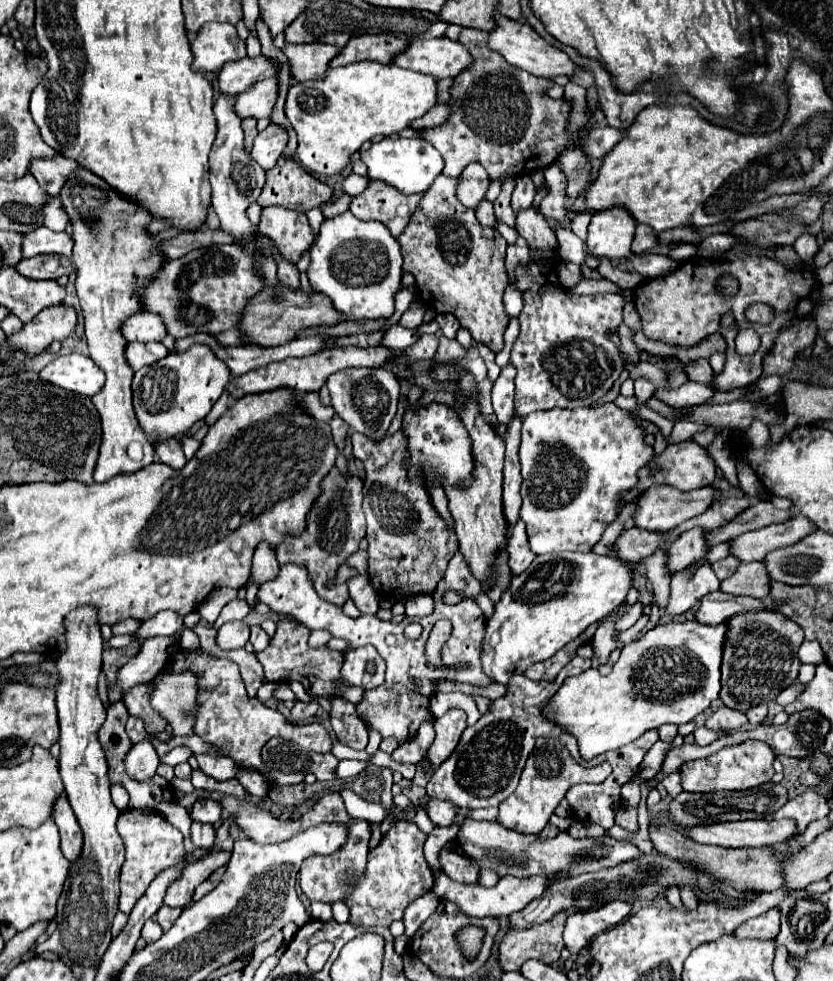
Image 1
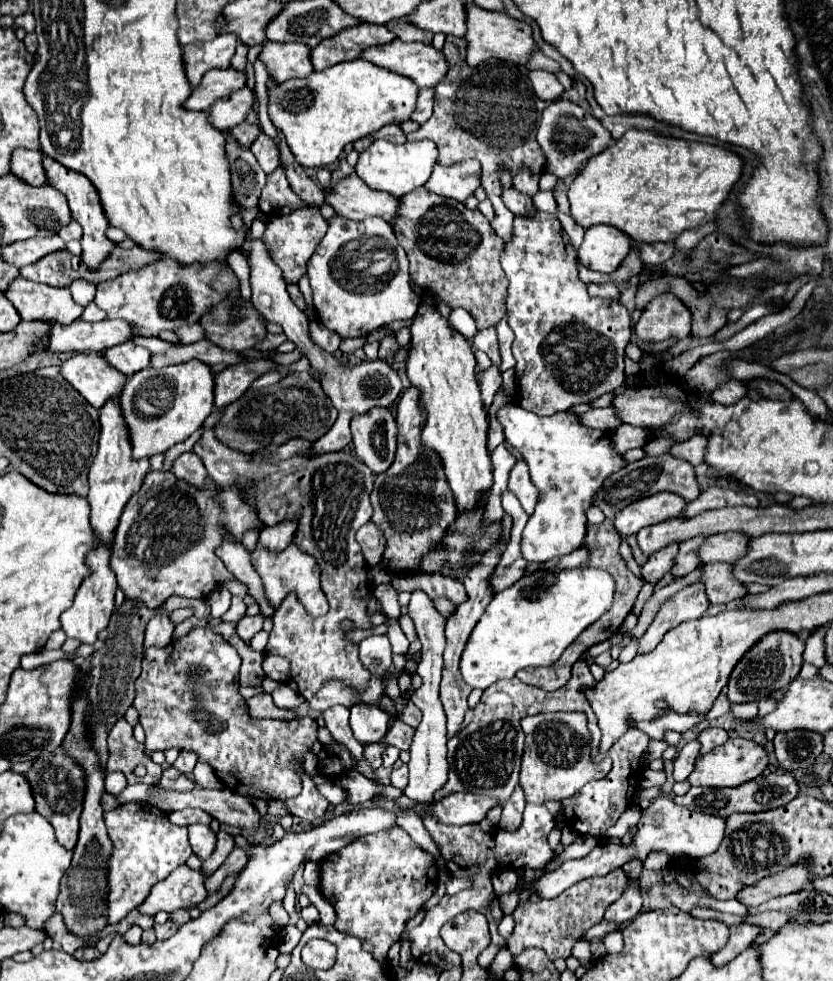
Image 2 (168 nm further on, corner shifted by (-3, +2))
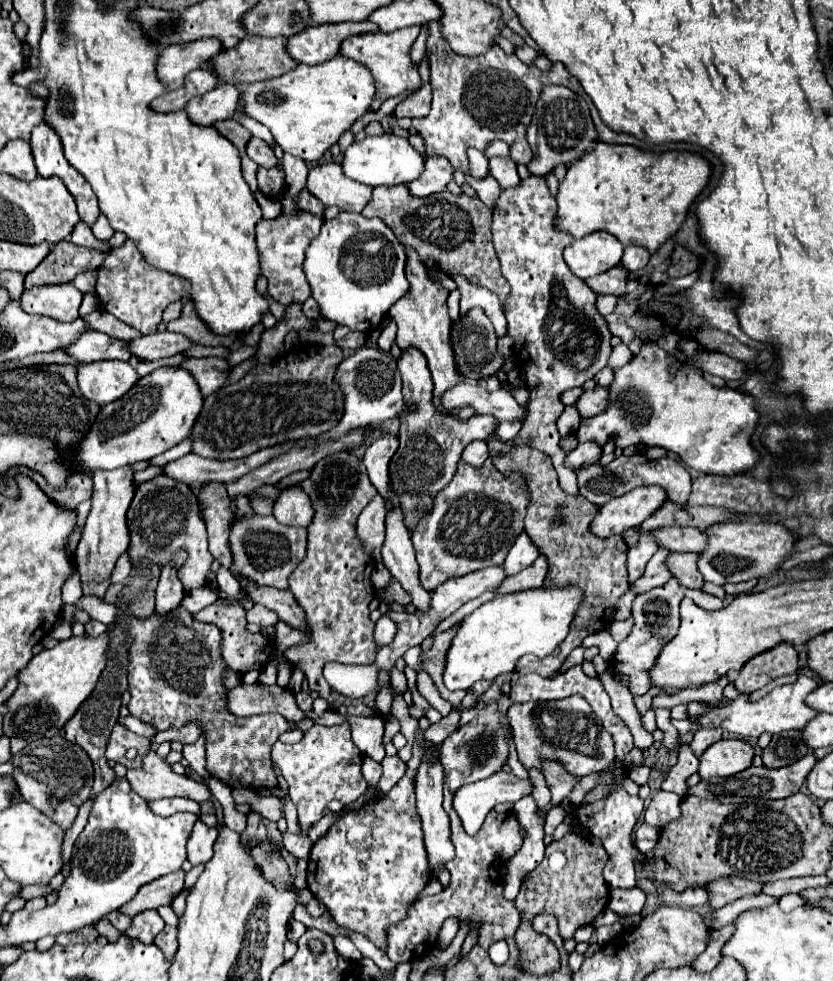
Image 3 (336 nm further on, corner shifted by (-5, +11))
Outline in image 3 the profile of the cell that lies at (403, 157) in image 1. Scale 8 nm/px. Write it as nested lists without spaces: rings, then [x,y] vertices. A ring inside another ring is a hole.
[[[380,134],[380,136],[366,136],[362,142],[354,142],[344,152],[344,174],[350,176],[356,182],[368,184],[368,186],[396,186],[396,184],[408,184],[424,172],[424,154],[412,148],[408,138],[394,136],[394,134]]]

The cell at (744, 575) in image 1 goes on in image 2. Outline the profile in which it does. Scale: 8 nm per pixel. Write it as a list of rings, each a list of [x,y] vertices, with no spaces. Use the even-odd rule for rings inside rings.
[[[704,563],[700,581],[706,587],[706,597],[714,605],[730,603],[734,599],[742,599],[746,595],[746,589],[738,585],[738,581],[730,581],[730,565],[726,563]]]

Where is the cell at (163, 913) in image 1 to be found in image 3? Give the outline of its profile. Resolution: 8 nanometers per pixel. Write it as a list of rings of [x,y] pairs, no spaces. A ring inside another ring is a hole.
[[[164,926],[164,930],[156,936],[154,944],[164,950],[166,958],[172,958],[176,954],[176,948],[178,948],[178,944],[176,944],[176,926]]]

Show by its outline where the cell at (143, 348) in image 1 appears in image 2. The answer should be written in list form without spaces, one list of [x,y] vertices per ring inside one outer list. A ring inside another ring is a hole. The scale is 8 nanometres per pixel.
[[[130,341],[104,349],[102,357],[108,361],[108,365],[112,365],[114,369],[118,369],[128,377],[150,365],[150,351]]]

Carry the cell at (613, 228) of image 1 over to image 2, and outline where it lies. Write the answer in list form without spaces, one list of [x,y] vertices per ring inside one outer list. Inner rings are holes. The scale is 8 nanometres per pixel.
[[[594,225],[594,229],[588,229],[584,235],[578,249],[578,261],[592,271],[614,273],[628,251],[630,239],[626,239],[624,233],[608,225]]]

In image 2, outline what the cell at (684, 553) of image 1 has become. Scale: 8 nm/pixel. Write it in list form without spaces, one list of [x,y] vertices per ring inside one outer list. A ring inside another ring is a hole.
[[[668,545],[668,547],[662,547],[660,551],[652,553],[648,557],[648,561],[640,567],[642,579],[648,583],[656,583],[658,579],[662,579],[670,571],[670,561],[674,559],[676,551],[678,551],[678,545]]]

